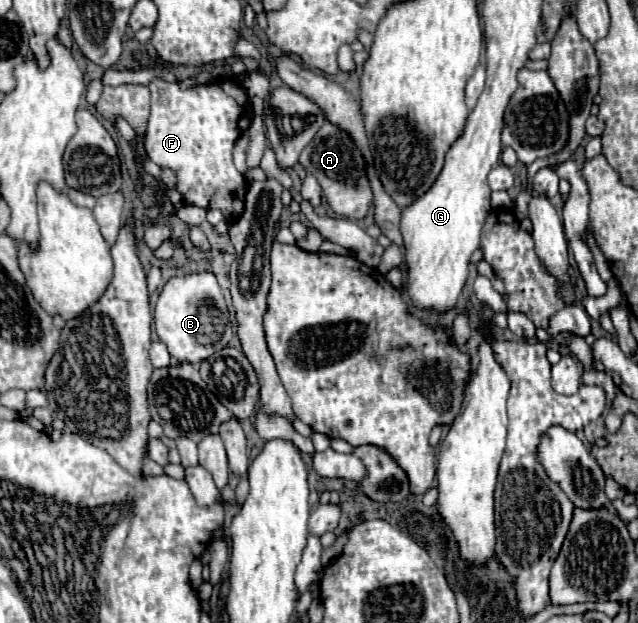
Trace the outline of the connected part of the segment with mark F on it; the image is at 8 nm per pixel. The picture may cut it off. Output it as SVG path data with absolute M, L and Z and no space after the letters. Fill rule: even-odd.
M160 78L150 82L152 114L144 140L144 150L160 168L178 172L176 190L184 194L186 204L206 210L218 208L228 220L244 210L246 180L232 162L232 148L250 124L250 102L244 88L232 80L206 84L198 88L180 88ZM236 196L236 210L232 206Z

